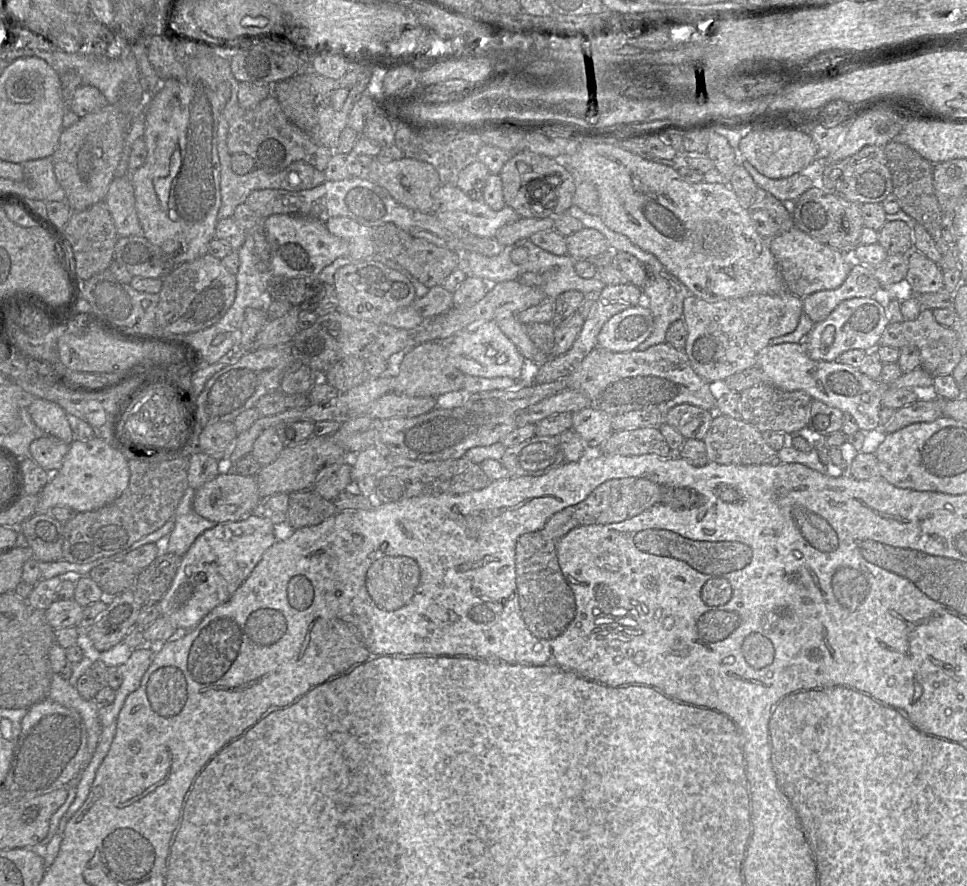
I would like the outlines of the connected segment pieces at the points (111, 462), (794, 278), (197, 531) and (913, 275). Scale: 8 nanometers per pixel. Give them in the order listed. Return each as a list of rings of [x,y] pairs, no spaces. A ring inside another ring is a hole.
[[[97,437],[73,441],[59,469],[38,494],[36,513],[49,513],[54,506],[68,506],[77,512],[97,510],[120,497],[129,478],[128,460],[115,446]]]
[[[796,227],[785,233],[779,233],[769,240],[769,244],[785,283],[786,291],[801,299],[818,291],[838,288],[851,270],[851,260],[876,268],[889,257],[887,251],[879,243],[860,244],[853,253],[843,253],[811,238]]]
[[[188,486],[175,510],[172,531],[157,542],[157,546],[162,547],[162,552],[182,557],[204,531],[216,525],[193,510],[194,495],[195,489]]]
[[[918,251],[909,255],[905,279],[915,294],[936,293],[944,288],[943,274],[939,265]]]

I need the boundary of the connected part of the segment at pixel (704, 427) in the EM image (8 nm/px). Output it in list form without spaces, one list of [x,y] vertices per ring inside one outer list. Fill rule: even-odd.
[[[683,403],[666,414],[665,422],[676,429],[685,439],[703,440],[710,428],[715,411]]]

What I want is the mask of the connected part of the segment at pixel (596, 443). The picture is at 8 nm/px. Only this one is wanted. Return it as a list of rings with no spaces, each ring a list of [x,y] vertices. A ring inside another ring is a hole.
[[[585,408],[572,413],[572,427],[586,446],[601,447],[612,434],[612,417],[594,408]]]

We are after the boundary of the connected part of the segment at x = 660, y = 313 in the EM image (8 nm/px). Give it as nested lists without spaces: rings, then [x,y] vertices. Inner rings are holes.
[[[572,205],[571,208],[565,213],[568,213],[572,217],[579,220],[584,228],[595,229],[602,233],[609,243],[610,250],[628,253],[642,263],[646,270],[646,280],[641,290],[645,295],[645,302],[648,303],[648,308],[650,309],[653,316],[653,331],[644,342],[638,345],[636,350],[644,351],[651,346],[664,343],[666,332],[670,325],[681,318],[683,319],[683,302],[690,295],[690,291],[687,289],[687,287],[674,275],[668,272],[668,270],[653,254],[643,251],[638,246],[634,245],[626,236],[609,229],[602,222],[599,216],[587,214],[574,205]]]

